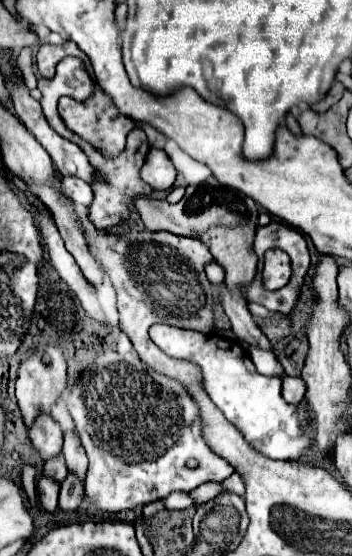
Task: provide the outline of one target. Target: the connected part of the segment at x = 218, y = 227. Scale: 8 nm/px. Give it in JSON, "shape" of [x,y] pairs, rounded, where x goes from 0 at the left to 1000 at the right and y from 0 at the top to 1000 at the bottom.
{"shape":[[[597,318],[580,333],[551,336],[551,347],[506,362],[500,369],[477,362],[443,362],[426,354],[392,354],[381,372],[426,415],[483,415],[494,423],[551,426],[591,441],[608,469],[642,487],[642,516],[653,523],[693,523],[727,498],[733,462],[722,455],[722,423],[733,412],[733,376],[722,358],[665,344],[653,336],[619,333],[608,318]]]}

